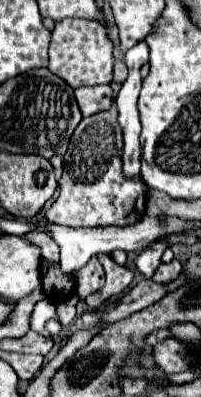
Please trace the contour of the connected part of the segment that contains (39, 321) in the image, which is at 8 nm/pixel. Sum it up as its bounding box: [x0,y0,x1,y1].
[30,299,58,337]

